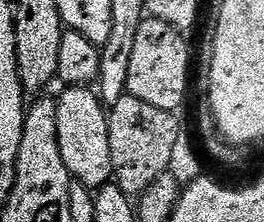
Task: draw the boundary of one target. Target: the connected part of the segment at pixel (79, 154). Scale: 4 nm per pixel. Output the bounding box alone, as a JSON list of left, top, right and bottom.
[57,87,113,191]

